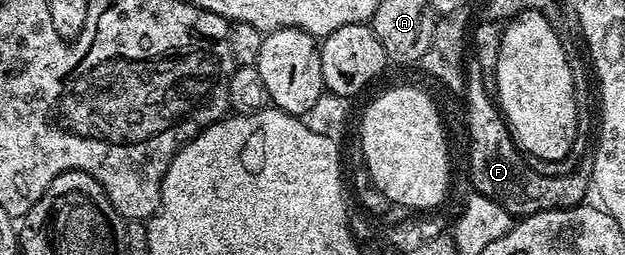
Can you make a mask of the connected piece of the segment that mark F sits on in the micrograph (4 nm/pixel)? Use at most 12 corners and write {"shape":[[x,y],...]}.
{"shape":[[474,59],[466,62],[470,188],[515,219],[571,209],[591,161],[538,173]]}

